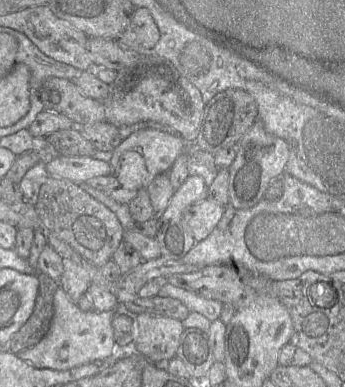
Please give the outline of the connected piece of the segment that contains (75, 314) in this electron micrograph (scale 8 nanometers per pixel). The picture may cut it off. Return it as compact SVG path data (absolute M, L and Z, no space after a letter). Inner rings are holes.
M59 287L53 298L54 315L46 336L35 346L16 355L38 369L68 370L77 366L107 364L119 352L114 340L112 319L117 311L84 312Z

